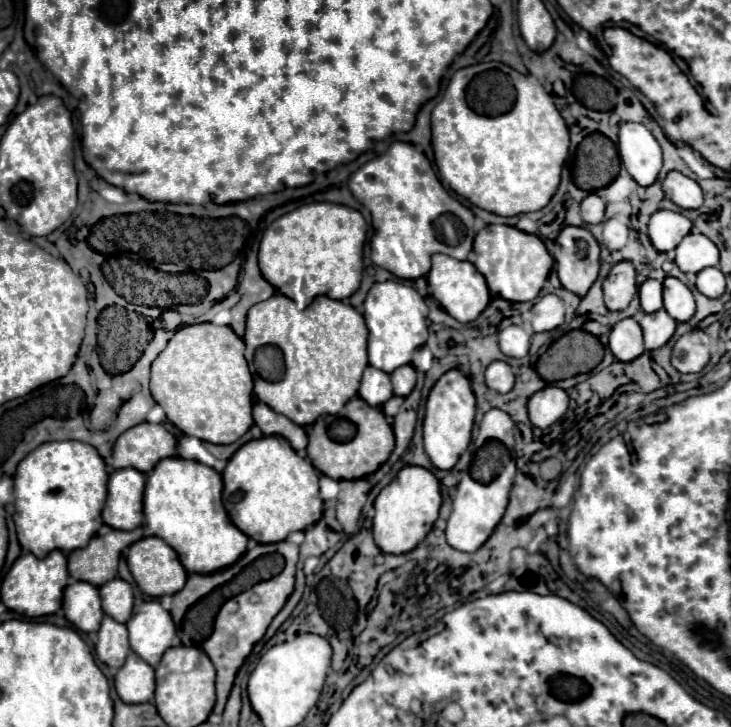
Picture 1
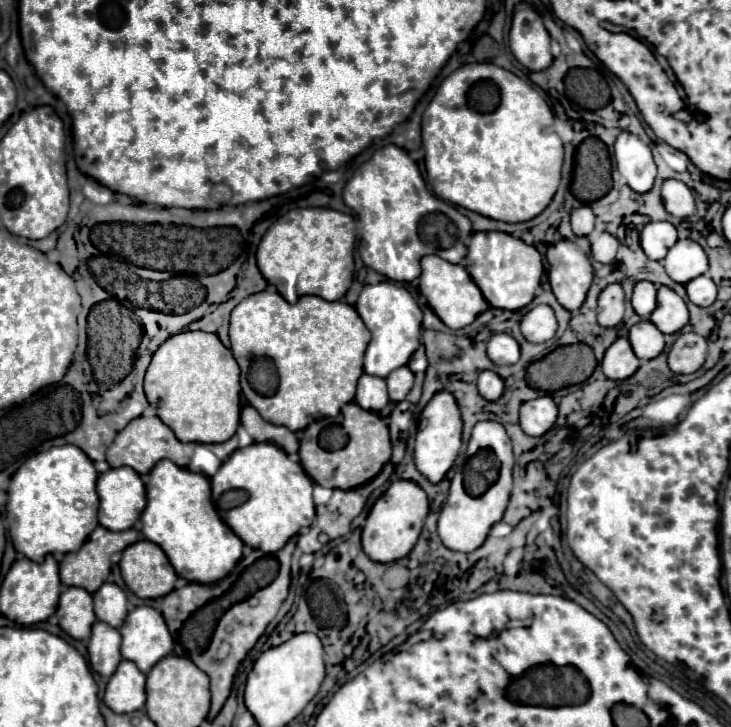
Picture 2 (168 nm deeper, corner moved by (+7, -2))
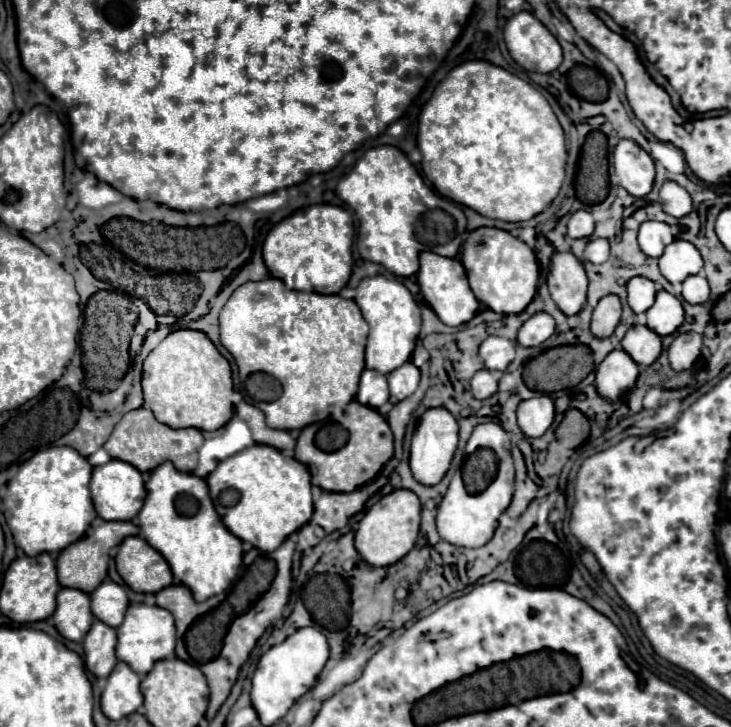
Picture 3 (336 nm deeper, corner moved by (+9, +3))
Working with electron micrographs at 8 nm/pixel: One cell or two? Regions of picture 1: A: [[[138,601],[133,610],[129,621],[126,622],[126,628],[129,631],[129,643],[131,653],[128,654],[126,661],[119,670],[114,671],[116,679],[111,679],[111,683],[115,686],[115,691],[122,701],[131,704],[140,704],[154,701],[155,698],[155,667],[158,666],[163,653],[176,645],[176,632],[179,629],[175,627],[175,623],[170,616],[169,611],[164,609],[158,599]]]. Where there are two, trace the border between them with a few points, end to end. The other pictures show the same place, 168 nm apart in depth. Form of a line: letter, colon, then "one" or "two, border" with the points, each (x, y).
A: two, border (131, 652), (138, 653), (154, 668)

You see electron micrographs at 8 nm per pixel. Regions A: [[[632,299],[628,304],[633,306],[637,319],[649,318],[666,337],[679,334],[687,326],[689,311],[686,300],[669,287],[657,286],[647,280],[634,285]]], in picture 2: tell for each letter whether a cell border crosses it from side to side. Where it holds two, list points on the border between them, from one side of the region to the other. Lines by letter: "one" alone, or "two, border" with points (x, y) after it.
A: two, border (659, 287), (656, 290), (655, 306), (649, 317)

